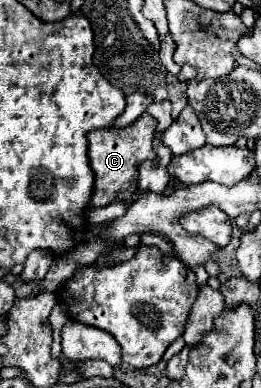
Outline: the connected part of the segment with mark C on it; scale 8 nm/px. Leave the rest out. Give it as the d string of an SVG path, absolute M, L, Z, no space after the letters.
M145 112L135 120L135 124L127 128L107 128L107 130L93 130L89 134L89 160L91 168L95 172L95 194L91 198L93 208L107 206L115 200L129 202L133 194L131 183L137 188L137 168L139 162L143 160L153 160L155 158L155 148L153 148L153 134L155 134L157 120Z

